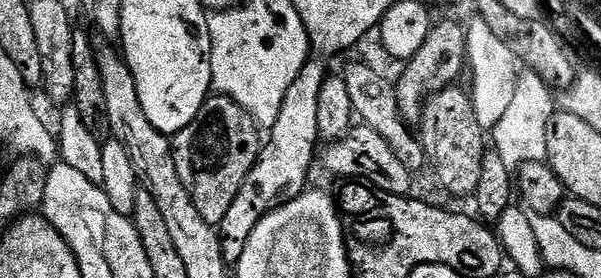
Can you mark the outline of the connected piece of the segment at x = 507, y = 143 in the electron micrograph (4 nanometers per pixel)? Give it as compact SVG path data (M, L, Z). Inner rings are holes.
M524 68L515 79L513 103L505 110L501 123L493 130L493 149L500 153L505 167L517 171L527 161L544 161L547 159L547 128L551 116L557 111L557 101L551 98L552 88L542 81L540 75Z

